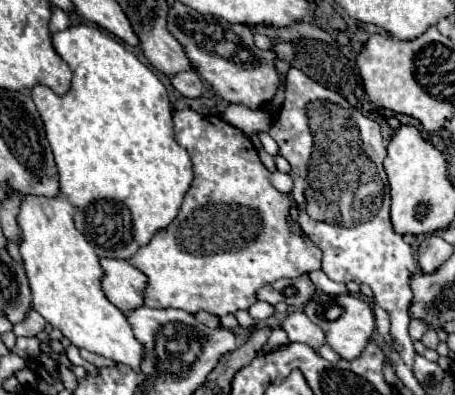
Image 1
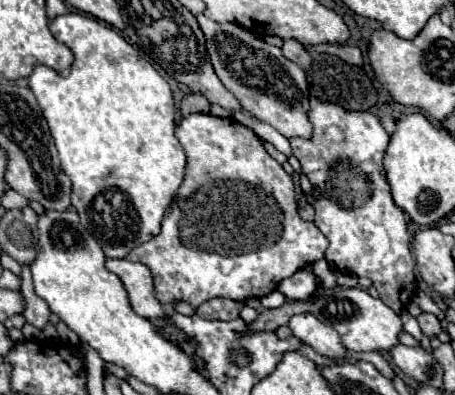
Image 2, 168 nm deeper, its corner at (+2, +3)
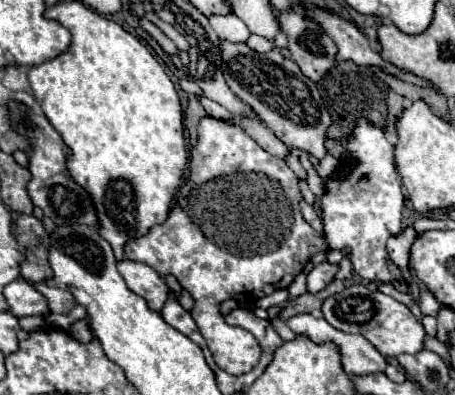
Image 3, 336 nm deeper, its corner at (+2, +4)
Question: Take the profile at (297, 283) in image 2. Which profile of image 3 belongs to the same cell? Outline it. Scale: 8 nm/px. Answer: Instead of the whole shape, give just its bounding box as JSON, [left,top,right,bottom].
[307,261,339,293]

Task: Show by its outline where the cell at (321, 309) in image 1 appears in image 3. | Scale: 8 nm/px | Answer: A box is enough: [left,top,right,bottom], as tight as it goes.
[323,285,427,355]

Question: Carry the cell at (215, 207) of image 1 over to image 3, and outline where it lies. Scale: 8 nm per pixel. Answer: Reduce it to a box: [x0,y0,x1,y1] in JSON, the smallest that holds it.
[125,117,327,375]

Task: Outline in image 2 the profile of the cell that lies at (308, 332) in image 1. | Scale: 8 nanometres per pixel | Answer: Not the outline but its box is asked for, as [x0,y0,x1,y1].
[289,312,349,360]

